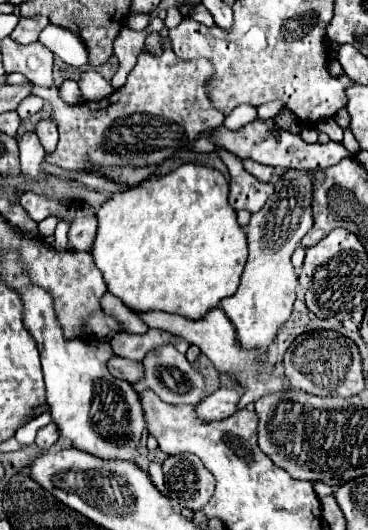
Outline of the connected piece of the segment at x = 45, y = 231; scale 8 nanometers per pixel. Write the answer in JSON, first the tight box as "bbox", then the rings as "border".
{"bbox":[38,216,59,237],"border":[[[49,216],[42,222],[38,223],[38,231],[44,237],[52,236],[59,219],[56,216]]]}

